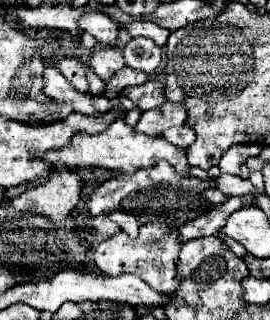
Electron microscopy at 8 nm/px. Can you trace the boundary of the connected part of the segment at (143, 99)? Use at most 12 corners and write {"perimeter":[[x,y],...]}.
{"perimeter":[[156,78],[128,86],[128,96],[140,110],[162,104],[164,88]]}

